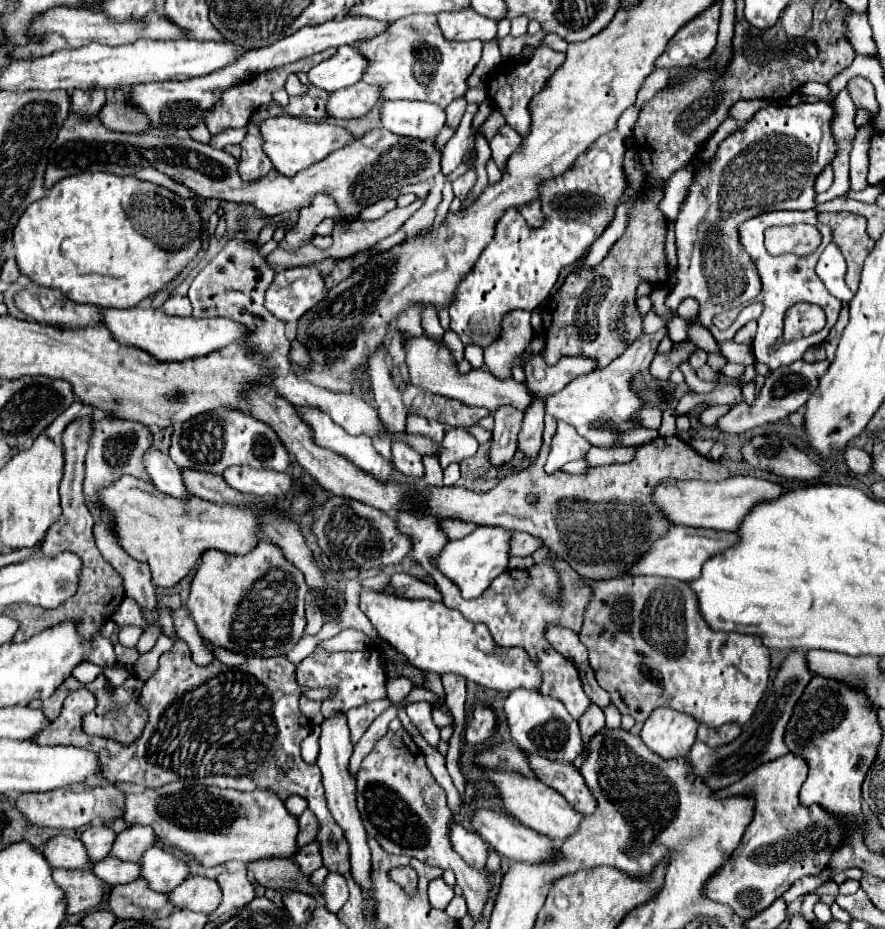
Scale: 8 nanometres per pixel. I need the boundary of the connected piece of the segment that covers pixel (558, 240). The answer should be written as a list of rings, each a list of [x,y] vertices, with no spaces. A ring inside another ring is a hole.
[[[629,107],[621,119],[619,119],[619,127],[615,129],[615,133],[607,133],[603,137],[599,137],[599,141],[595,145],[591,145],[591,149],[583,155],[577,157],[575,165],[571,169],[567,169],[563,175],[543,183],[539,187],[539,200],[543,213],[545,213],[545,225],[533,229],[527,225],[527,221],[521,217],[521,213],[517,209],[507,209],[505,215],[499,219],[497,223],[497,231],[493,241],[487,245],[487,249],[481,253],[479,259],[483,259],[483,263],[479,267],[475,267],[471,271],[471,275],[461,281],[459,285],[459,293],[457,293],[457,301],[449,307],[449,315],[451,315],[451,329],[461,337],[463,345],[479,345],[479,347],[487,347],[489,343],[493,343],[495,339],[499,339],[499,331],[501,331],[501,319],[515,309],[535,309],[553,289],[559,271],[577,261],[587,247],[593,245],[593,241],[607,229],[609,219],[613,217],[615,211],[615,203],[617,199],[623,195],[627,181],[623,175],[623,155],[625,155],[625,137],[631,135],[635,125],[635,107]],[[477,311],[485,311],[485,323],[489,323],[491,333],[489,335],[477,335],[471,329],[471,319],[477,315]]]

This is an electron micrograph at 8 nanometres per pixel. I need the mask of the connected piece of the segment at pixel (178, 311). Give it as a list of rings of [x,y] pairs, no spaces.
[[[171,295],[165,305],[163,305],[163,311],[167,315],[191,315],[191,303],[187,297],[181,297],[181,295]]]

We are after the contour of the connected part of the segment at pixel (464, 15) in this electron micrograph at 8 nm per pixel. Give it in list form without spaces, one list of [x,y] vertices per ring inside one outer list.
[[[469,7],[461,11],[439,13],[437,19],[443,35],[453,41],[491,41],[497,37],[497,23],[489,17],[475,13]]]

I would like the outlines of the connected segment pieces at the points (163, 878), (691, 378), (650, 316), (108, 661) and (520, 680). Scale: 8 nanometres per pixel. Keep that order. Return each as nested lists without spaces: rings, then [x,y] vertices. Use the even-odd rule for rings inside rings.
[[[161,845],[147,849],[147,853],[141,859],[141,865],[143,865],[141,877],[147,879],[151,889],[159,893],[171,893],[191,875],[189,863],[173,849]]]
[[[688,361],[683,362],[679,367],[691,391],[696,393],[710,393],[714,389],[715,385],[713,383],[705,383],[696,376],[696,373],[694,374],[694,370]]]
[[[649,311],[647,315],[645,315],[645,321],[643,321],[643,333],[647,335],[647,333],[655,333],[655,331],[659,331],[663,327],[663,321],[659,321],[659,317],[655,317],[655,313],[653,311]]]
[[[95,635],[95,653],[91,653],[91,663],[99,665],[99,667],[113,667],[115,661],[115,653],[113,653],[113,645],[107,637]]]
[[[373,589],[359,593],[359,607],[369,617],[379,637],[401,651],[409,663],[421,671],[455,673],[481,687],[511,693],[511,689],[537,689],[539,667],[523,649],[501,647],[493,641],[489,629],[479,623],[467,621],[459,611],[429,599],[405,599]]]

